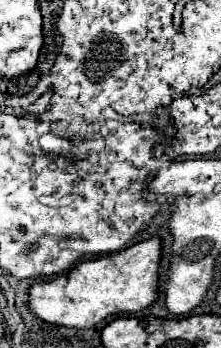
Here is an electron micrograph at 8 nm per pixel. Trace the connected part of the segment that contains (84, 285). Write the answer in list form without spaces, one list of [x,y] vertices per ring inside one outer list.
[[[149,238],[115,254],[83,260],[67,274],[35,282],[29,288],[29,308],[41,320],[67,328],[93,328],[111,314],[141,312],[157,300],[161,258],[161,238]]]

